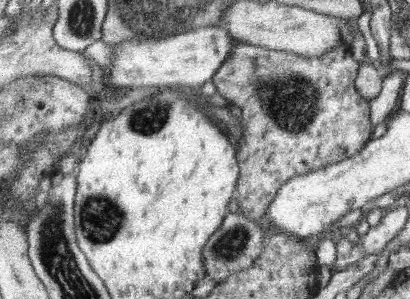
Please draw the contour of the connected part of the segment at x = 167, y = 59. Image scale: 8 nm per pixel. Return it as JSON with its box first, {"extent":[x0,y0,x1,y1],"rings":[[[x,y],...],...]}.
{"extent":[105,26,234,91],"rings":[[[206,26],[178,33],[176,37],[124,41],[113,49],[112,65],[105,75],[116,88],[180,86],[197,91],[204,83],[213,80],[225,61],[232,55],[234,36],[228,28]]]}

